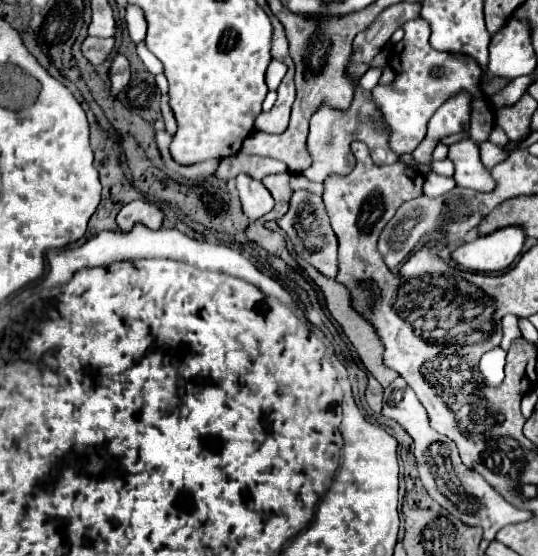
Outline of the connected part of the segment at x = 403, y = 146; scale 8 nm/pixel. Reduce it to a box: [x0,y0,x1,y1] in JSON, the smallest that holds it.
[372,16,482,154]

